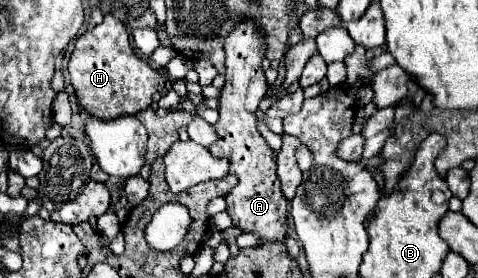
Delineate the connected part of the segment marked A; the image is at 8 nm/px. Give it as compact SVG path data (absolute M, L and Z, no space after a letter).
M252 22L240 24L226 38L226 84L220 92L220 120L214 124L218 140L208 148L212 156L226 158L230 162L230 172L238 176L238 184L230 194L226 194L226 212L234 220L234 226L242 232L250 232L262 238L262 242L284 242L288 236L288 200L280 192L280 180L276 174L276 154L266 144L266 140L256 130L256 110L264 94L268 92L268 84L262 72L264 60L264 38L256 32Z

